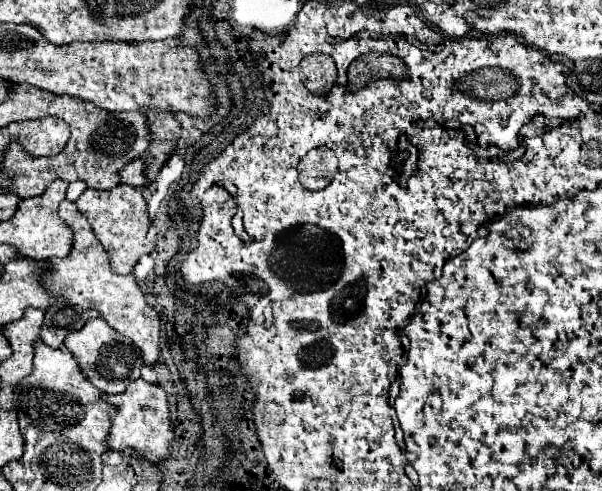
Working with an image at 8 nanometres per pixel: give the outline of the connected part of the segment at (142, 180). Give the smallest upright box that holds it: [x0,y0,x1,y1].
[120,158,148,188]

